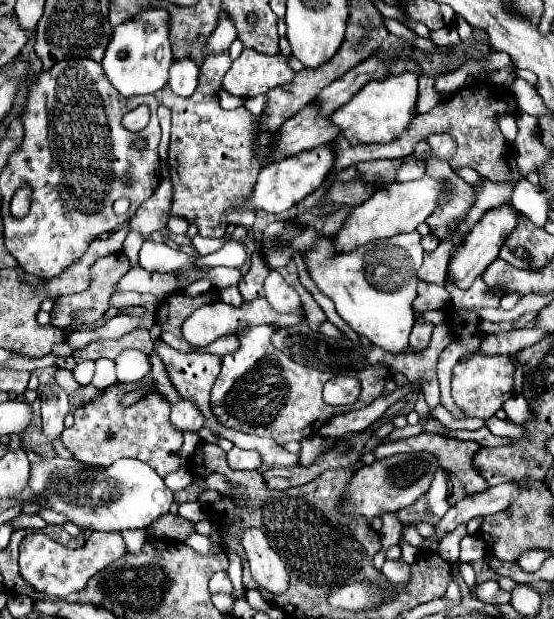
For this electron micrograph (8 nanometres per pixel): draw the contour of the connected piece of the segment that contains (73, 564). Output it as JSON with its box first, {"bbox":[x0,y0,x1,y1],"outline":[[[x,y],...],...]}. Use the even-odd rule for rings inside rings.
{"bbox":[19,532,127,598],"outline":[[[37,532],[37,534],[29,534],[21,548],[19,548],[19,568],[21,568],[21,576],[41,594],[47,594],[51,598],[65,598],[77,590],[81,590],[87,580],[105,570],[113,560],[121,558],[127,554],[127,544],[123,540],[123,536],[119,532],[107,534],[107,532],[93,532],[87,540],[83,548],[71,550],[65,548],[57,542],[53,542],[49,536]]]}

